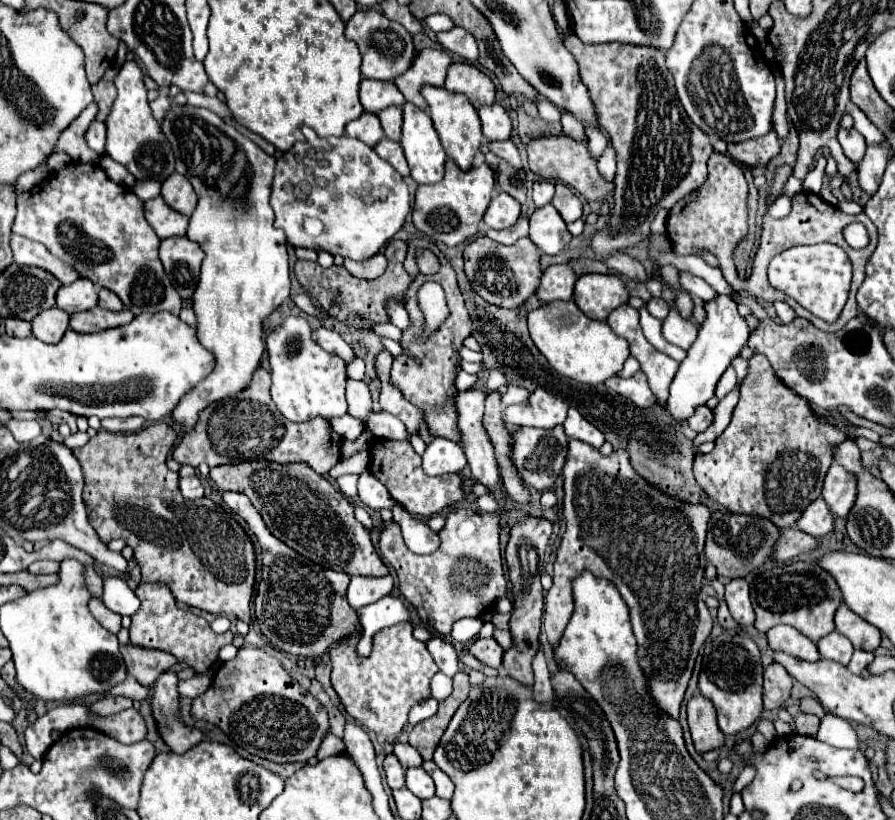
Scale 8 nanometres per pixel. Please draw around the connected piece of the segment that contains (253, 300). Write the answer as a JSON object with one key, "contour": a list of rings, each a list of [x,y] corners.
{"contour":[[[173,105],[171,111],[165,115],[161,129],[173,147],[173,153],[177,159],[177,173],[185,175],[199,195],[197,209],[189,219],[187,237],[191,241],[197,241],[205,251],[199,285],[191,297],[191,303],[197,317],[197,339],[207,351],[213,353],[215,367],[201,383],[197,383],[197,387],[193,387],[177,403],[177,407],[171,413],[173,421],[181,425],[183,431],[191,431],[197,423],[201,409],[205,409],[205,405],[211,405],[213,401],[225,399],[231,393],[239,393],[241,389],[247,389],[255,369],[261,363],[261,355],[265,351],[263,321],[283,301],[289,299],[291,279],[289,279],[285,233],[273,227],[275,215],[269,205],[275,159],[267,155],[261,147],[257,147],[247,135],[239,133],[233,125],[227,125],[219,115],[207,109],[199,109],[191,105],[183,105],[183,107]]]}

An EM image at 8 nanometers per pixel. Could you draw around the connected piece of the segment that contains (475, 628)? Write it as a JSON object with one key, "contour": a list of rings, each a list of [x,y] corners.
{"contour":[[[479,617],[455,621],[455,623],[453,623],[453,629],[451,629],[451,637],[453,637],[453,641],[467,643],[467,641],[471,641],[471,639],[477,637],[481,625],[483,625],[483,621],[481,621]]]}

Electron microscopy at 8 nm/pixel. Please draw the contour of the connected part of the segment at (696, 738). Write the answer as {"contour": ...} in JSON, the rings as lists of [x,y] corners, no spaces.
{"contour":[[[695,695],[687,703],[687,721],[695,749],[699,753],[719,749],[723,745],[725,735],[717,727],[717,711],[713,709],[713,703],[703,695]]]}

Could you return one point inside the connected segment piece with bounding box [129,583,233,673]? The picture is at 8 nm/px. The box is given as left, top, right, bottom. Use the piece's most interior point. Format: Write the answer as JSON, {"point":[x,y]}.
{"point":[159,624]}

